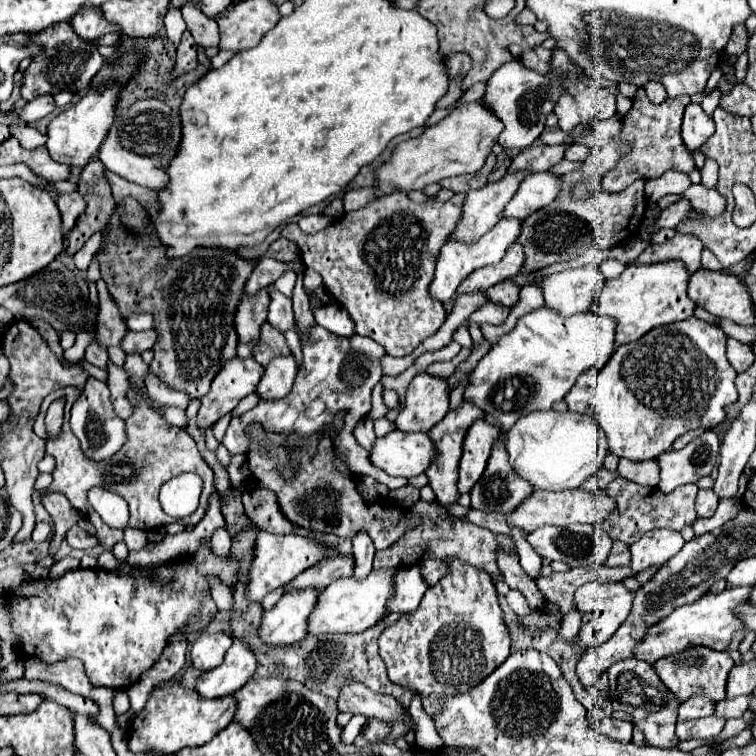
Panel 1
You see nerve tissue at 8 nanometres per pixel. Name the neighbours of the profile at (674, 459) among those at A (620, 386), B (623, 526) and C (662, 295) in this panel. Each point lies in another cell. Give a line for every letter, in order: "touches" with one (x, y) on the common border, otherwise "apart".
A: touches (663, 453)
B: touches (674, 488)
C: apart

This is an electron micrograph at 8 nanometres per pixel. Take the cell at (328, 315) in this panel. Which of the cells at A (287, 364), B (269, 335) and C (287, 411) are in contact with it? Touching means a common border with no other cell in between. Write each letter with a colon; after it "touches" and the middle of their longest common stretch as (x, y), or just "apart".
A: apart
B: apart
C: touches (334, 332)

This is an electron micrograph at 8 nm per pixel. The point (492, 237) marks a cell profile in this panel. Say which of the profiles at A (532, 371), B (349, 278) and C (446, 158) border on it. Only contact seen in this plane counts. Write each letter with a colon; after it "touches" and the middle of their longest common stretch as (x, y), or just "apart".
A: apart
B: touches (433, 276)
C: apart

